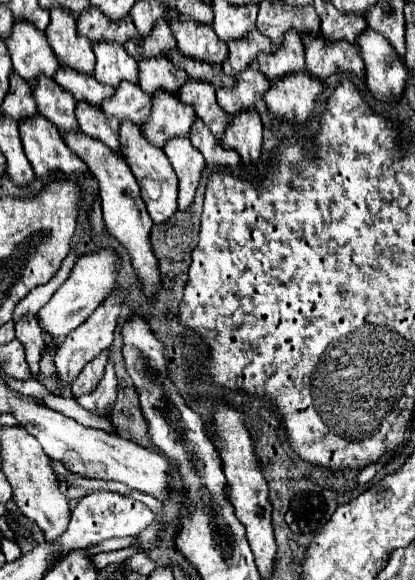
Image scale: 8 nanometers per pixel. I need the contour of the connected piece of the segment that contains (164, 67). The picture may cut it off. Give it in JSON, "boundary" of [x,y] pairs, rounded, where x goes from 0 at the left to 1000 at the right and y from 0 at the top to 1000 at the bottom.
{"boundary":[[[381,97],[381,100],[352,100],[333,107],[337,117],[337,152],[352,162],[371,162],[381,155],[410,159],[410,162],[434,162],[439,145],[448,145],[453,131],[434,117],[419,117],[405,100]]]}

